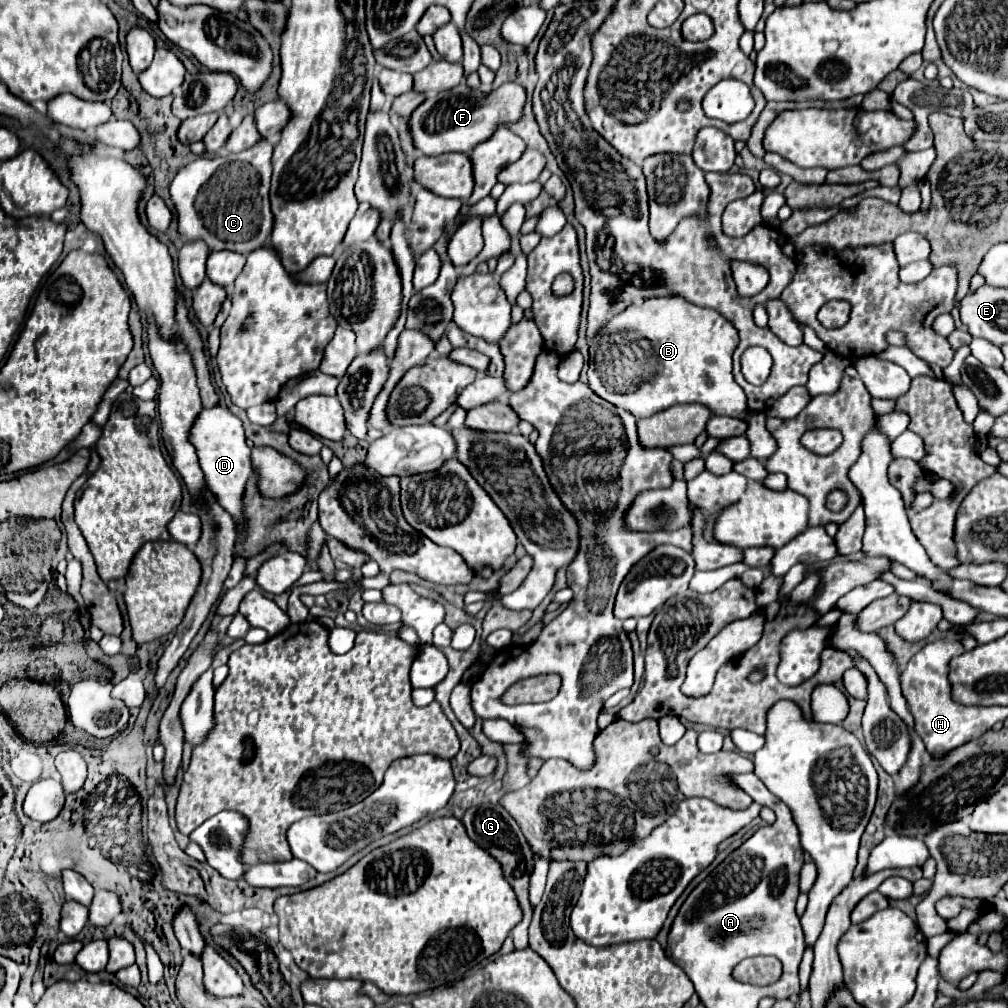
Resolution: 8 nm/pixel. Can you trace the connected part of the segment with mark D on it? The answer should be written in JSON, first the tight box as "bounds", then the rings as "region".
{"bounds":[190,406,252,520],"region":[[[226,406],[202,408],[200,416],[194,420],[194,428],[190,432],[190,442],[196,448],[200,468],[204,472],[208,488],[216,494],[218,504],[232,514],[232,518],[242,520],[242,492],[252,476],[250,448],[246,446],[244,428],[238,416],[234,416]]]}

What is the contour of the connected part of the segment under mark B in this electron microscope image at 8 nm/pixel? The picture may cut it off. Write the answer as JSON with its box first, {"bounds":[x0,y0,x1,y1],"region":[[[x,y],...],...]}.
{"bounds":[588,296,746,418],"region":[[[664,296],[648,298],[638,306],[628,306],[624,310],[624,336],[612,336],[608,324],[608,336],[596,338],[596,344],[590,346],[590,368],[588,368],[588,386],[606,402],[628,410],[636,418],[652,416],[660,410],[666,410],[674,404],[702,402],[714,408],[716,416],[746,418],[746,394],[736,384],[732,376],[732,354],[738,346],[736,328],[720,316],[716,310],[694,306],[682,296]]]}

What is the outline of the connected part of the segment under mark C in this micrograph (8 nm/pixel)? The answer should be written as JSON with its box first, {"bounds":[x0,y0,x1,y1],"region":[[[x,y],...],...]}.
{"bounds":[170,140,272,254],"region":[[[260,140],[256,146],[240,154],[202,156],[184,166],[170,186],[172,202],[178,210],[178,232],[184,240],[204,240],[210,250],[234,250],[250,254],[264,246],[272,232],[270,212],[270,176],[272,176],[272,144]]]}

